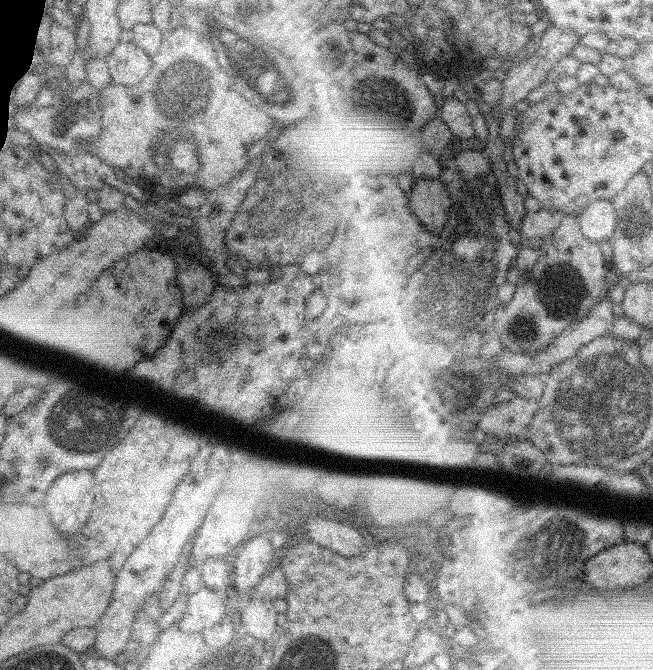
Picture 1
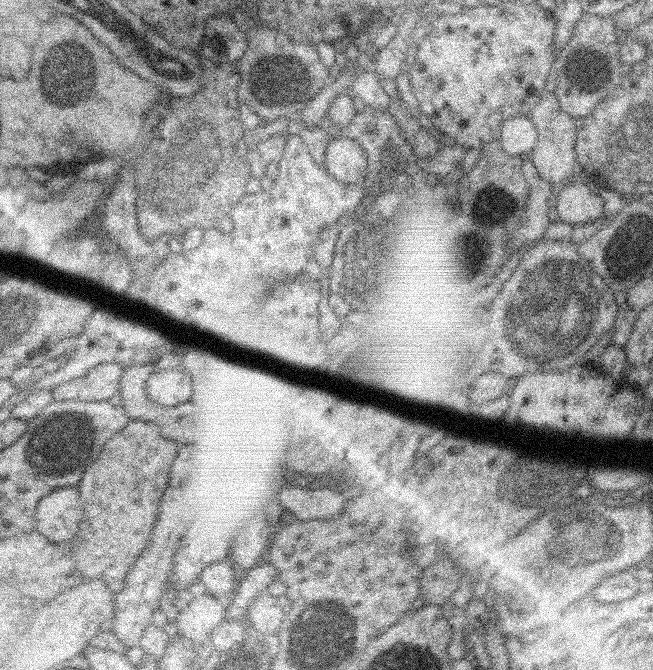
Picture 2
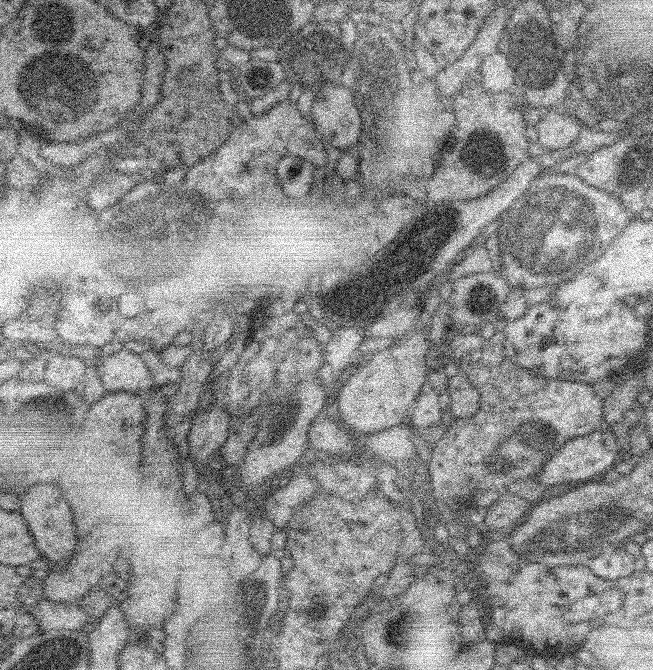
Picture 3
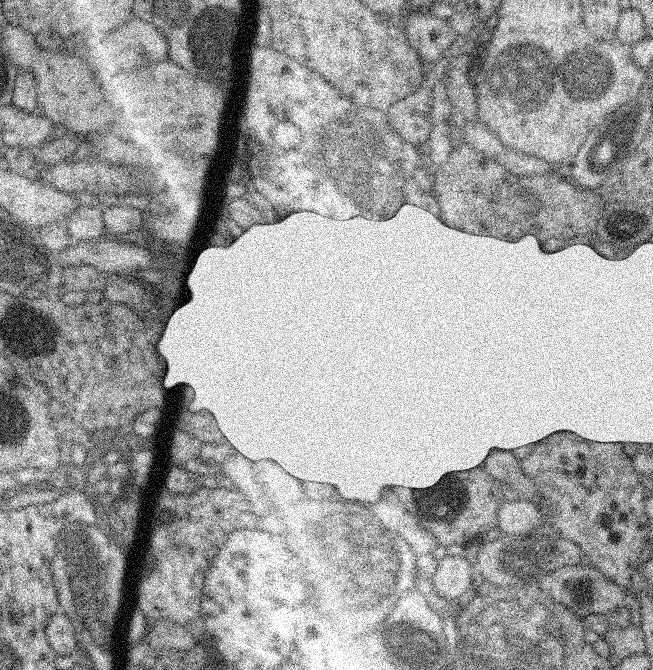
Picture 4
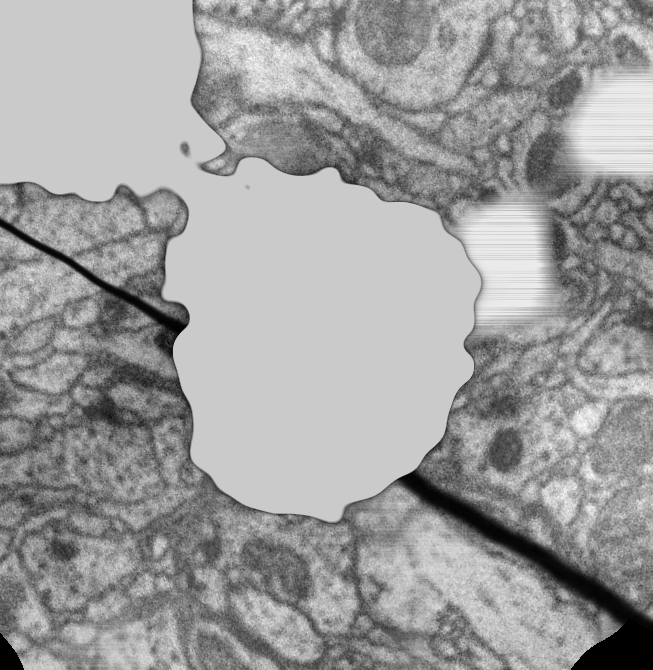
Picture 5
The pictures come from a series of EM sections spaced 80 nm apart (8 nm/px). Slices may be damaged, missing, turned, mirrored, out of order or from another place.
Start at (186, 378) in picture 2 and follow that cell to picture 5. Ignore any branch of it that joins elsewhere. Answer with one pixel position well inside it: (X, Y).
(160, 202)

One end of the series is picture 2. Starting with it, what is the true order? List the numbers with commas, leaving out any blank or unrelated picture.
2, 1, 4, 3, 5

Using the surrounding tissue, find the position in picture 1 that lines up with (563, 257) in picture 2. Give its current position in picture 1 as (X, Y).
(621, 360)

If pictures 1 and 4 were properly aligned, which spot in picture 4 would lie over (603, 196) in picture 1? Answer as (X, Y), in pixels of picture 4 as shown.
(543, 521)

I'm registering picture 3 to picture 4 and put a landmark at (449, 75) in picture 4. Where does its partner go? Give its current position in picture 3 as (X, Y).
(62, 157)

